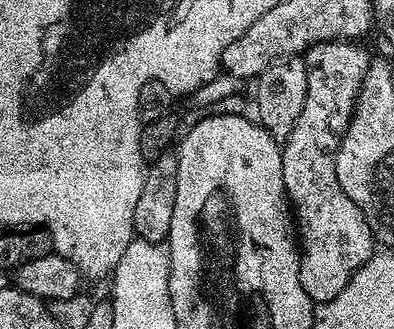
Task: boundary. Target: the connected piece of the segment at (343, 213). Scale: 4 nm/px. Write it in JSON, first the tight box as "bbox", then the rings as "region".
{"bbox":[281,40,376,305],"region":[[[329,40],[323,44],[314,44],[312,47],[306,49],[304,59],[306,61],[306,69],[308,70],[308,94],[304,98],[304,110],[300,110],[300,118],[294,120],[294,125],[288,134],[288,138],[281,145],[284,186],[286,187],[287,197],[292,205],[293,219],[296,221],[296,236],[300,241],[300,286],[304,286],[304,294],[308,294],[308,298],[314,301],[315,305],[327,304],[328,301],[334,300],[336,294],[340,294],[340,290],[344,290],[344,286],[348,286],[348,282],[354,272],[360,270],[360,266],[364,266],[364,262],[368,262],[368,258],[374,255],[376,251],[374,232],[368,226],[368,222],[364,218],[360,206],[356,206],[356,202],[352,202],[352,198],[348,198],[348,194],[344,194],[344,190],[340,190],[340,182],[336,178],[336,154],[338,153],[338,147],[342,145],[342,139],[350,125],[350,119],[354,116],[354,105],[358,99],[358,91],[362,89],[362,79],[372,59],[371,53],[366,53],[360,45],[361,43],[349,40]]]}

